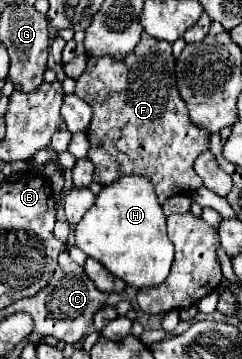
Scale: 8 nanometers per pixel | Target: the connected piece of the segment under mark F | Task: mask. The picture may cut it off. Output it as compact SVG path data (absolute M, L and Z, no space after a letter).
M142 34L140 44L126 58L120 60L112 56L88 58L84 74L76 80L76 96L88 102L94 110L86 136L90 140L88 158L96 168L94 180L98 184L106 186L114 178L120 178L124 174L142 174L152 180L160 204L164 204L170 196L176 196L180 192L196 192L202 186L202 180L194 172L192 164L200 152L208 150L210 132L202 130L198 124L190 120L188 108L176 90L174 56L170 42Z

